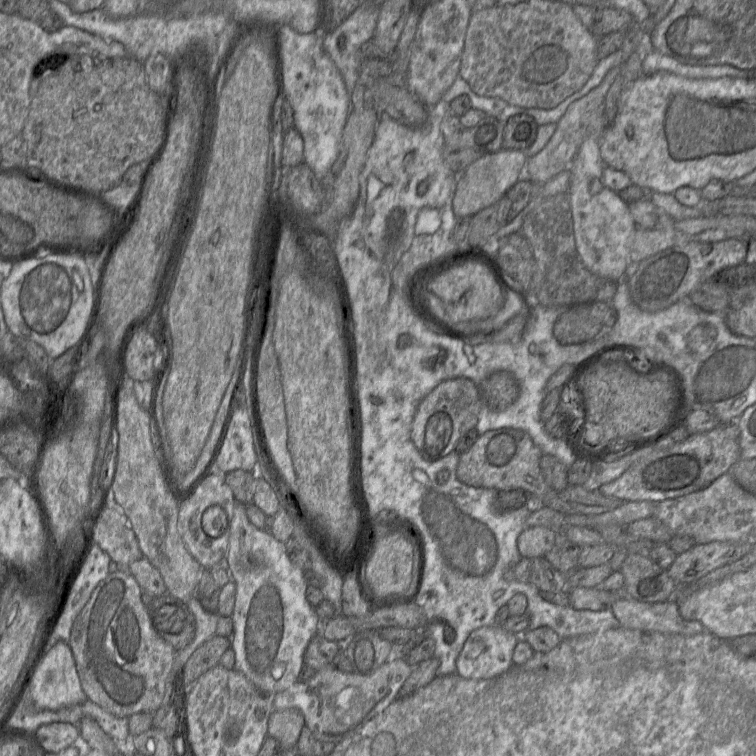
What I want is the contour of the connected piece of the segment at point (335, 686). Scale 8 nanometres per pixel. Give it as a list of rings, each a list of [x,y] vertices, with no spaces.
[[[393,656],[371,674],[346,673],[331,664],[316,670],[314,676],[308,681],[297,681],[286,690],[274,694],[274,711],[297,709],[303,715],[305,725],[311,730],[316,740],[339,743],[395,701],[411,672],[412,666],[407,663],[404,656]]]

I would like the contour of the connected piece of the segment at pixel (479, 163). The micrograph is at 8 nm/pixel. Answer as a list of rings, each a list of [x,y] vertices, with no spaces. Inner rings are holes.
[[[502,149],[484,155],[470,164],[458,176],[452,208],[457,218],[472,217],[479,211],[499,202],[525,176],[528,157],[523,151]]]

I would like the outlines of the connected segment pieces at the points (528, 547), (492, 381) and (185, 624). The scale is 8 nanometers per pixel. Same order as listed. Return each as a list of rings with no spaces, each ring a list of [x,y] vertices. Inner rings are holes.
[[[544,526],[526,527],[517,539],[521,558],[544,557],[559,541],[559,535]]]
[[[495,371],[479,385],[482,402],[493,411],[503,411],[512,405],[520,394],[516,377],[508,371]]]
[[[168,592],[156,598],[152,625],[158,636],[176,652],[185,649],[195,637],[196,623],[193,614],[184,602]]]

